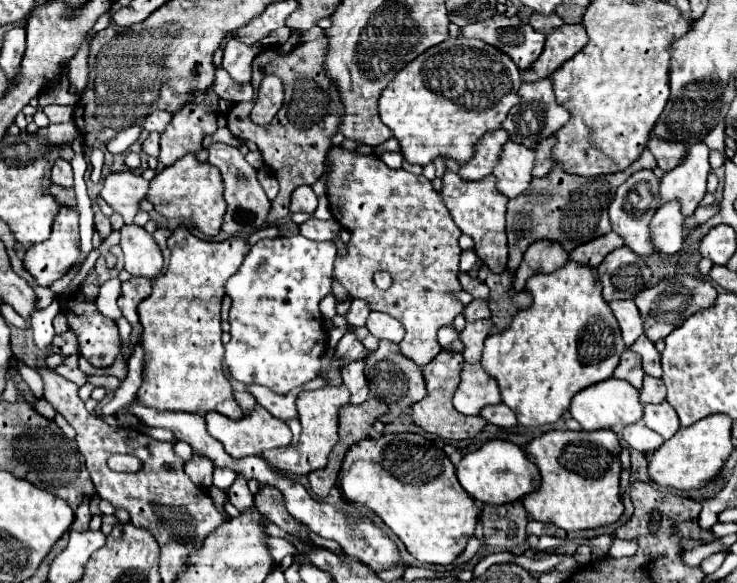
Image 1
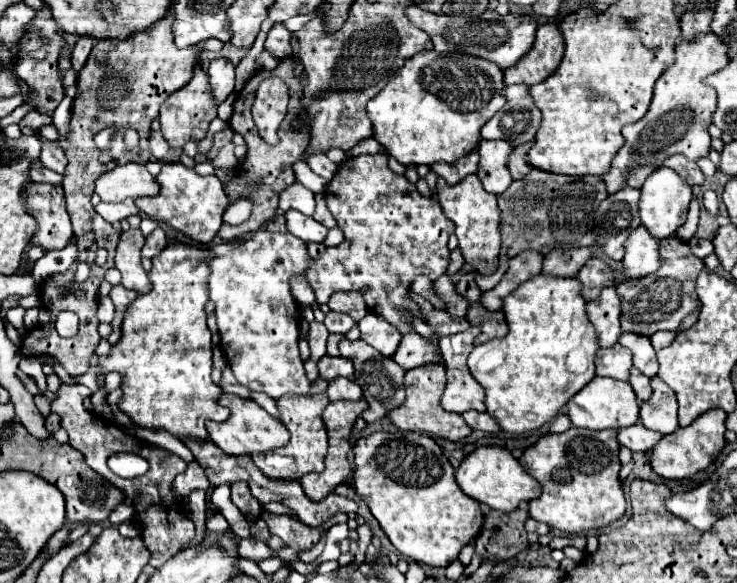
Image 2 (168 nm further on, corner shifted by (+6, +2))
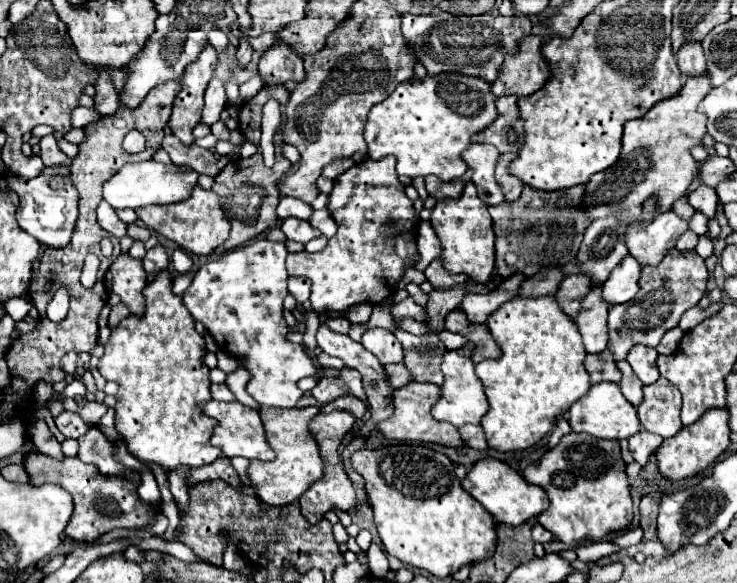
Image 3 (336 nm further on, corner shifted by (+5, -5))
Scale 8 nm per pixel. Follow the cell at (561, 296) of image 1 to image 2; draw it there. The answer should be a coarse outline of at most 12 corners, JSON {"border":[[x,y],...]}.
{"border":[[575,277],[525,281],[469,371],[503,431],[543,427],[595,377]]}

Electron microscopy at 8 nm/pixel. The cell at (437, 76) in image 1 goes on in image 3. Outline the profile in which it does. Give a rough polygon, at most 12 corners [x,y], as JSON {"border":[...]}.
{"border":[[486,80],[398,84],[364,128],[368,158],[442,182],[496,120]]}

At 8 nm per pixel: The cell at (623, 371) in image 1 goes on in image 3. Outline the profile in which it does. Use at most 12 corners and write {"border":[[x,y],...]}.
{"border":[[612,352],[586,356],[592,384],[618,382],[620,370]]}

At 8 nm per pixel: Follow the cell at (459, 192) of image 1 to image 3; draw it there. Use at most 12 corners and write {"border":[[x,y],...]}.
{"border":[[472,182],[438,200],[430,224],[450,272],[494,270],[488,204]]}

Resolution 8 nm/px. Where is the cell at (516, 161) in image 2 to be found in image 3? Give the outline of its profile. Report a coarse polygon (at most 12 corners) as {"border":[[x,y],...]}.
{"border":[[502,154],[496,166],[496,180],[506,200],[516,200],[522,182],[508,172],[516,154]]}

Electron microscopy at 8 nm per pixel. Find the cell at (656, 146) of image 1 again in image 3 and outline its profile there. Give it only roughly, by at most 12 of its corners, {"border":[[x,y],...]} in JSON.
{"border":[[700,184],[688,192],[694,210],[712,218],[716,212],[716,190]]}

